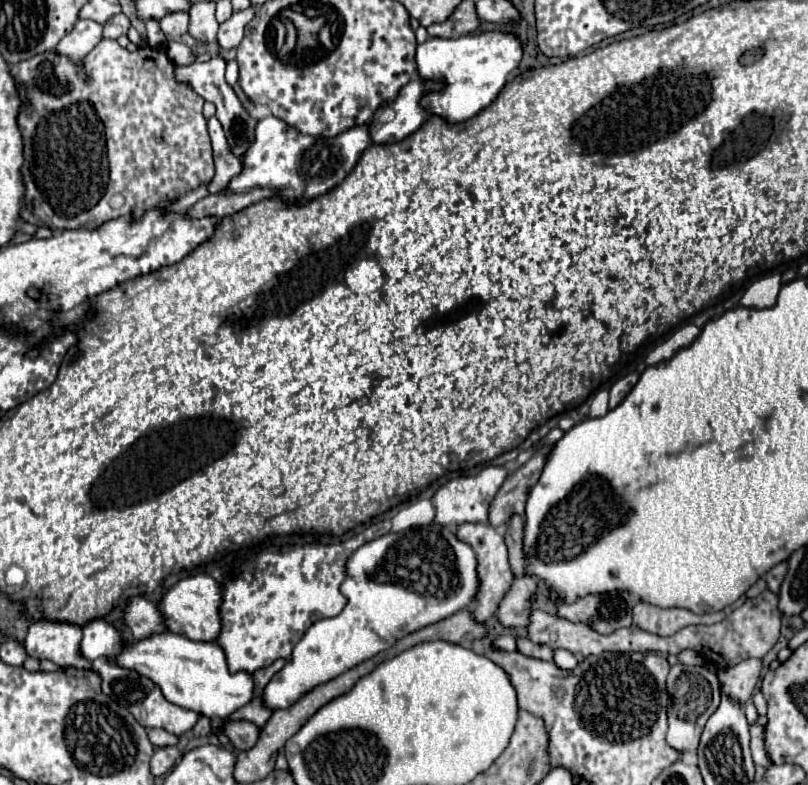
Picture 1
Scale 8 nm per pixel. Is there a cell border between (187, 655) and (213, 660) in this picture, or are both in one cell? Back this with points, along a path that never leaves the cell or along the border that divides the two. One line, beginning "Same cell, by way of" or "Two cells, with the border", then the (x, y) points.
Same cell, by way of (209, 658)

